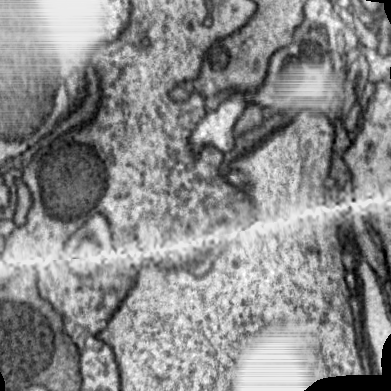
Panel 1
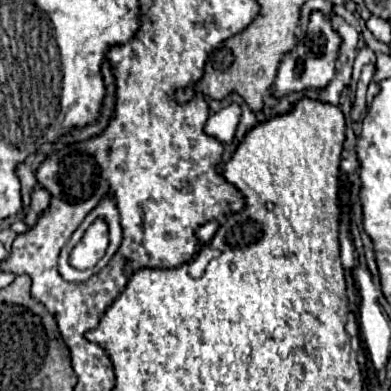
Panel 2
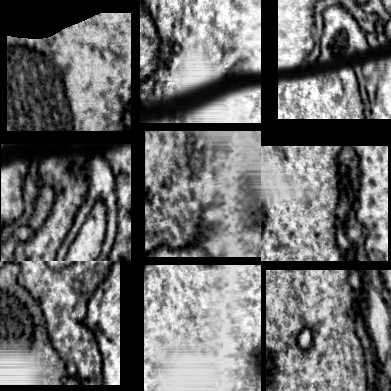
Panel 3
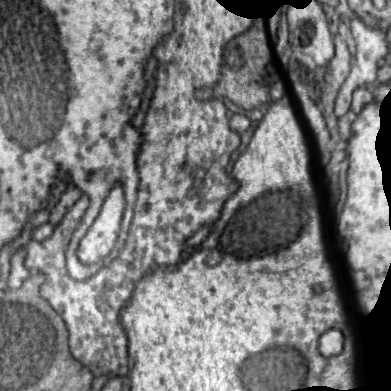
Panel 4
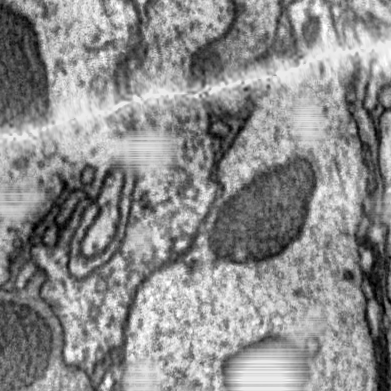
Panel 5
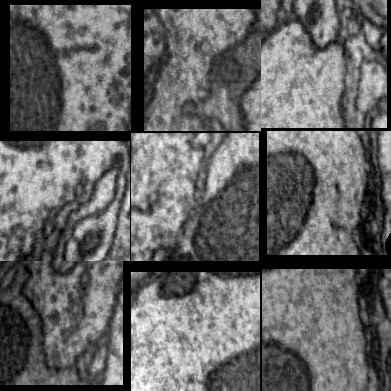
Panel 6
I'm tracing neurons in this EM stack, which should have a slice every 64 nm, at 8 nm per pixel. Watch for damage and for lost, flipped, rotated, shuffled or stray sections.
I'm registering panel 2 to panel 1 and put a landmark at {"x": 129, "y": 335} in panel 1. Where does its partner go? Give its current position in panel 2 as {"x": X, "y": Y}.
{"x": 123, "y": 336}

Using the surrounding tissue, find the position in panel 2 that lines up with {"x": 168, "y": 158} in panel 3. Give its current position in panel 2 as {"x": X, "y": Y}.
{"x": 159, "y": 181}

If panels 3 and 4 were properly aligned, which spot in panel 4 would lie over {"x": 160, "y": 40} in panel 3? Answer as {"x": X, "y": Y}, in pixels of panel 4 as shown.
{"x": 172, "y": 0}

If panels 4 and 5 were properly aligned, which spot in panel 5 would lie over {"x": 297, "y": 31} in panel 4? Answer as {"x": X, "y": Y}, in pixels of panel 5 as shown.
{"x": 300, "y": 32}

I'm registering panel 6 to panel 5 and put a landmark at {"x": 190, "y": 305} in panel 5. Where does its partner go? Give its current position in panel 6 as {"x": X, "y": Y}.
{"x": 180, "y": 318}

